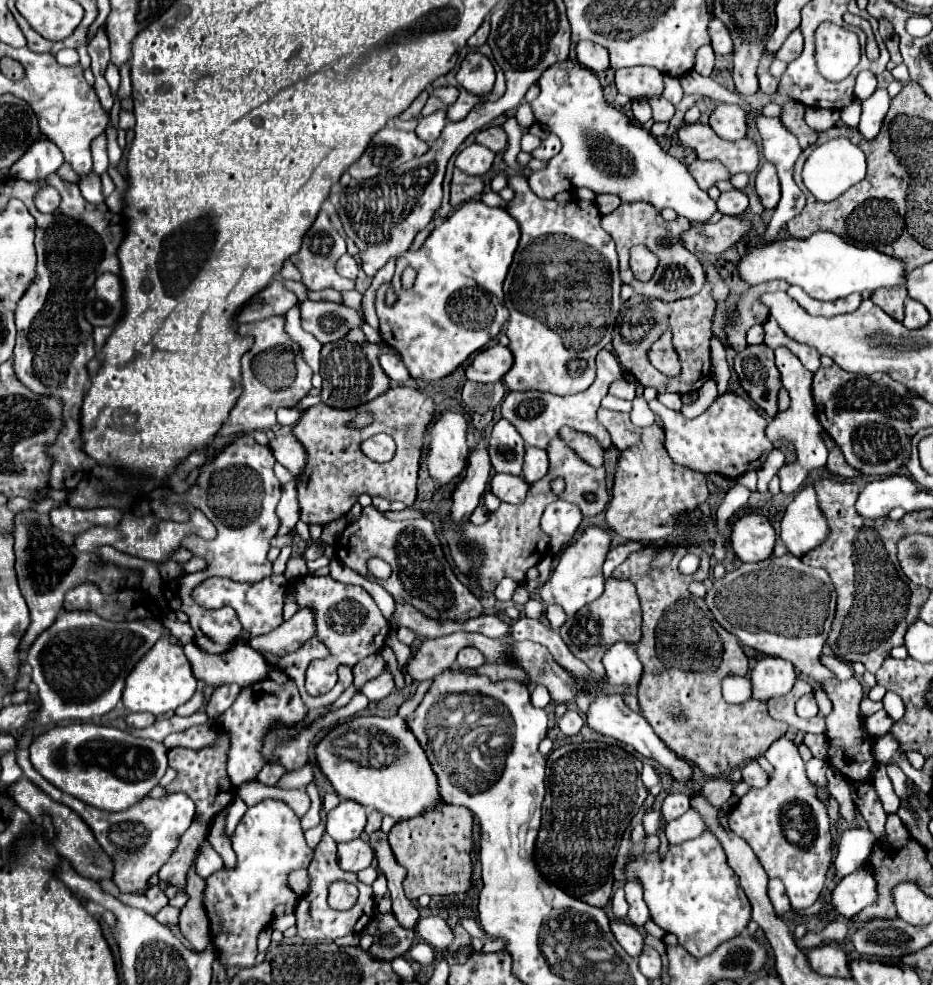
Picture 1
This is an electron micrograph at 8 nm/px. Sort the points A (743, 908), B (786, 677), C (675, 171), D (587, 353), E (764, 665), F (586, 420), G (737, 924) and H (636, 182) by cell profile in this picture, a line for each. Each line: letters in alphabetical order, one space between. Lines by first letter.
A G
B E
C H
D
F

